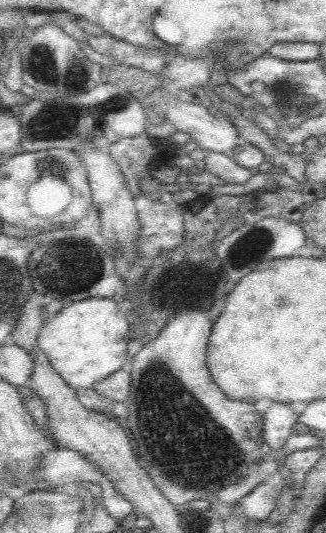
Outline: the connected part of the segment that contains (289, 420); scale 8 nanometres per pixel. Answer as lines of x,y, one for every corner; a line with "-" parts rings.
273,401
266,412
263,414
263,438
265,438
265,444
270,449
280,449
290,437
290,434
295,432
294,426
298,422
297,413
291,408
291,403

